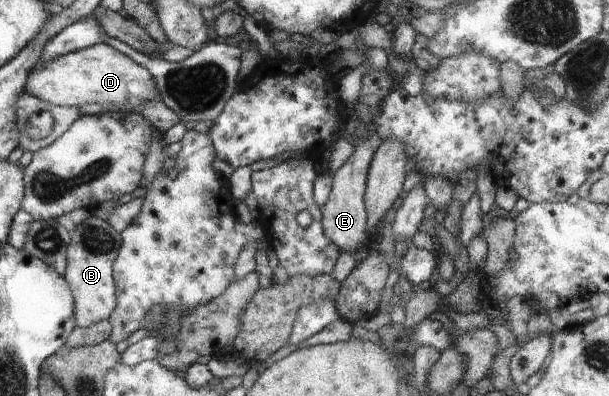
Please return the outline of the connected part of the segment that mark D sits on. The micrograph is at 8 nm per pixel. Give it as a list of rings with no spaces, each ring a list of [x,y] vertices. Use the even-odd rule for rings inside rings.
[[[104,42],[71,52],[67,56],[53,58],[49,62],[41,62],[39,68],[30,71],[24,90],[46,103],[67,107],[81,107],[91,103],[108,106],[129,104],[135,107],[159,99],[159,90],[153,76],[135,60]]]

